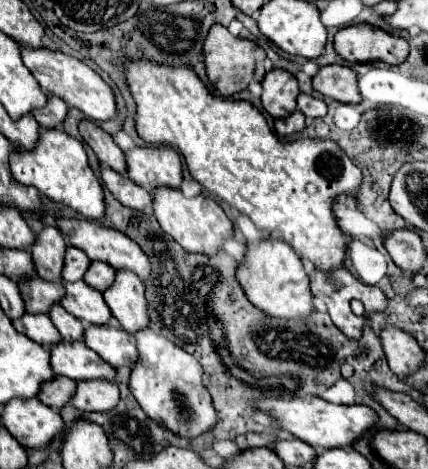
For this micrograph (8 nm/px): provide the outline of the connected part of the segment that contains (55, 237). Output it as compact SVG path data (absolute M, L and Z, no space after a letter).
M46 226L42 232L36 234L36 242L32 246L32 258L36 264L36 272L40 278L48 282L64 282L62 268L64 268L64 250L66 242L60 230Z

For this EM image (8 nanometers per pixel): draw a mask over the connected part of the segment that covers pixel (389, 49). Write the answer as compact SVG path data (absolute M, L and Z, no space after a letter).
M370 24L348 26L334 36L334 50L348 62L372 62L386 58L386 64L390 66L402 64L408 58L408 42L382 32L384 30Z

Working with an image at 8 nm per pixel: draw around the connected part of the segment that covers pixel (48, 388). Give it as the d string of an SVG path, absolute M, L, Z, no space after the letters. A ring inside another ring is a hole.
M58 376L54 378L52 382L46 382L40 390L40 396L38 400L48 404L48 406L56 406L56 408L62 408L66 402L72 400L72 394L76 392L76 382L72 378L64 378L64 376Z

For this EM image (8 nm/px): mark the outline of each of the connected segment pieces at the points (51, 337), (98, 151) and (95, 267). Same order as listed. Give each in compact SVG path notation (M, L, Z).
M24 314L24 318L18 318L12 322L16 330L20 330L22 334L26 334L30 340L38 342L40 346L52 346L52 344L60 344L60 332L56 330L56 326L52 324L50 316L46 314Z
M90 120L80 122L80 134L82 134L84 142L94 150L100 164L110 166L118 174L126 174L128 168L126 168L124 152L118 148L118 144L114 142L114 138L110 134L106 134L102 128L98 128Z
M92 262L88 272L84 274L84 282L100 292L108 290L108 286L112 286L114 278L116 278L116 270L112 266L108 266L106 262Z

